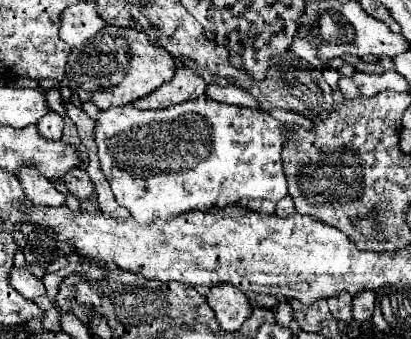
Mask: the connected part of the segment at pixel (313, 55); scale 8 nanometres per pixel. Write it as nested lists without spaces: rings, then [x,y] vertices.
[[[294,38],[290,50],[292,50],[298,58],[310,62],[310,66],[314,66],[314,68],[318,68],[318,70],[322,68],[322,64],[320,64],[320,60],[318,60],[318,50],[316,50],[312,44],[308,44],[304,38]]]

